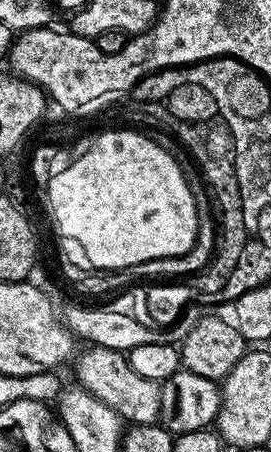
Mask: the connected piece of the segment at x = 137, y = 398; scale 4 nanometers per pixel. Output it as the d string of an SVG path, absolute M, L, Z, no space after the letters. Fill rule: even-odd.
M96 347L86 348L86 353L77 361L77 381L80 388L85 389L95 399L107 403L121 416L122 422L135 425L152 425L161 416L159 411L158 382L151 379L143 379L132 369L128 356L118 349L99 349Z

